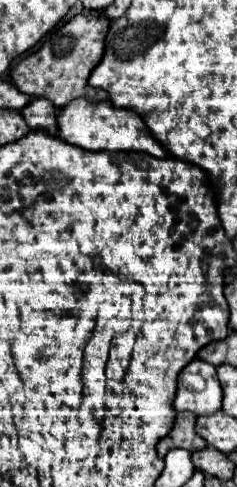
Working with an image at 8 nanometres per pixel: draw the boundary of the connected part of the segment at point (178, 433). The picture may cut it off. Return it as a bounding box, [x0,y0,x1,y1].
[158,411,206,457]

